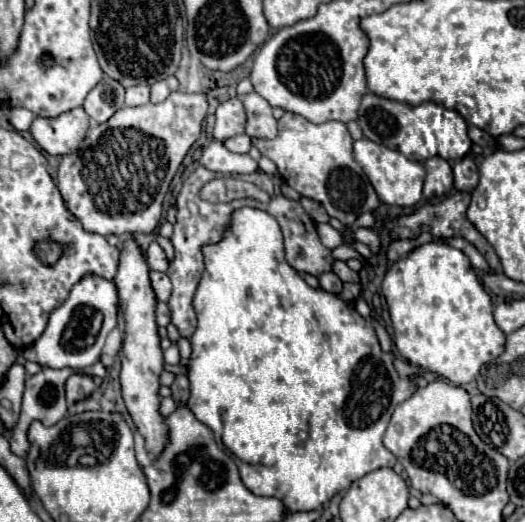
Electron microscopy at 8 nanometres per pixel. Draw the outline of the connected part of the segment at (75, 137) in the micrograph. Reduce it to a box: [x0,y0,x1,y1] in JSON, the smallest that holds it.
[32,108,88,156]

